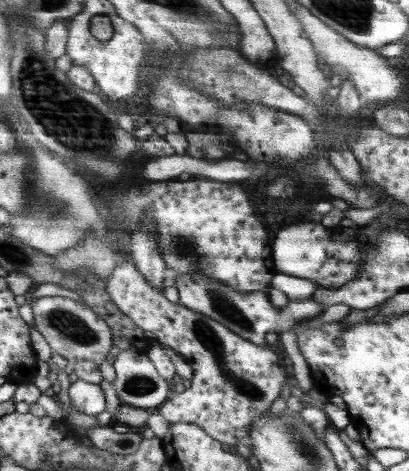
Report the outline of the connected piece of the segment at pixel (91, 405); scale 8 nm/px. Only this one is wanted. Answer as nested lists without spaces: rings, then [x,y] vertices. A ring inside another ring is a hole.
[[[79,379],[71,384],[68,392],[75,407],[86,414],[97,416],[109,409],[105,388],[100,384]]]

